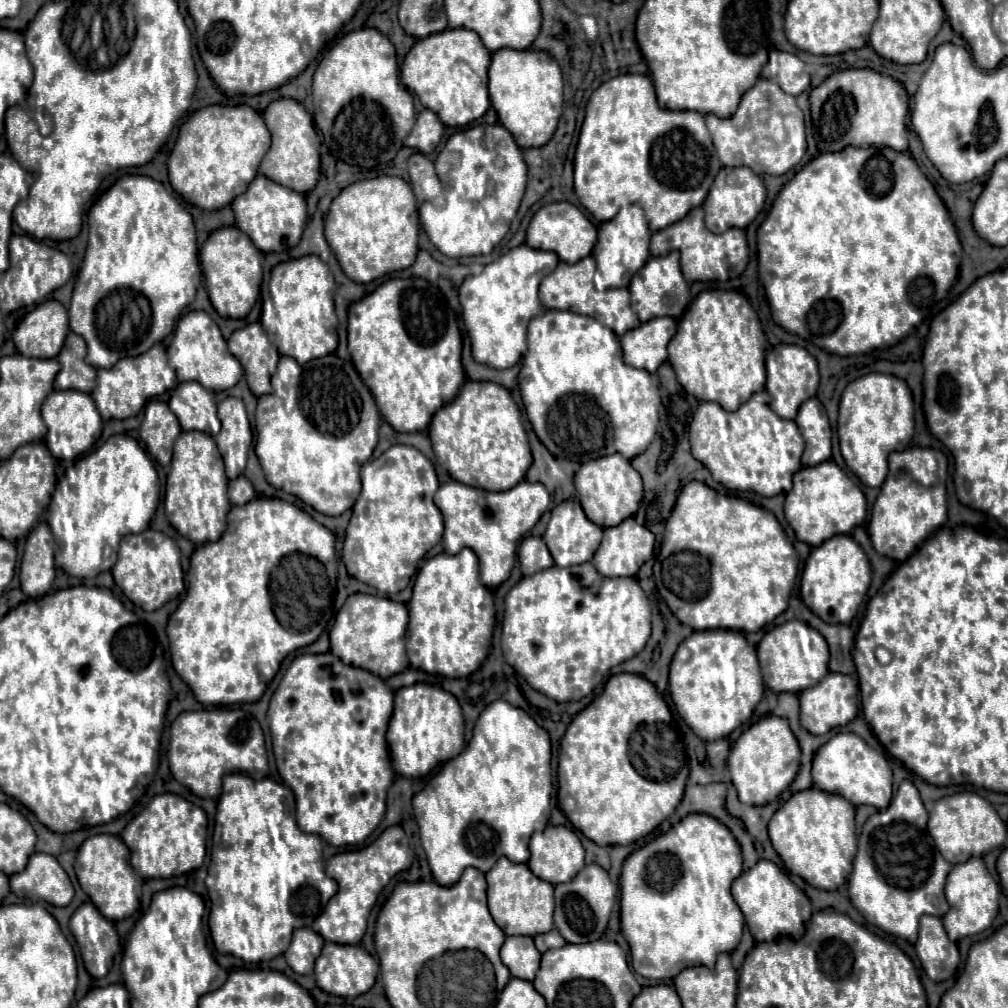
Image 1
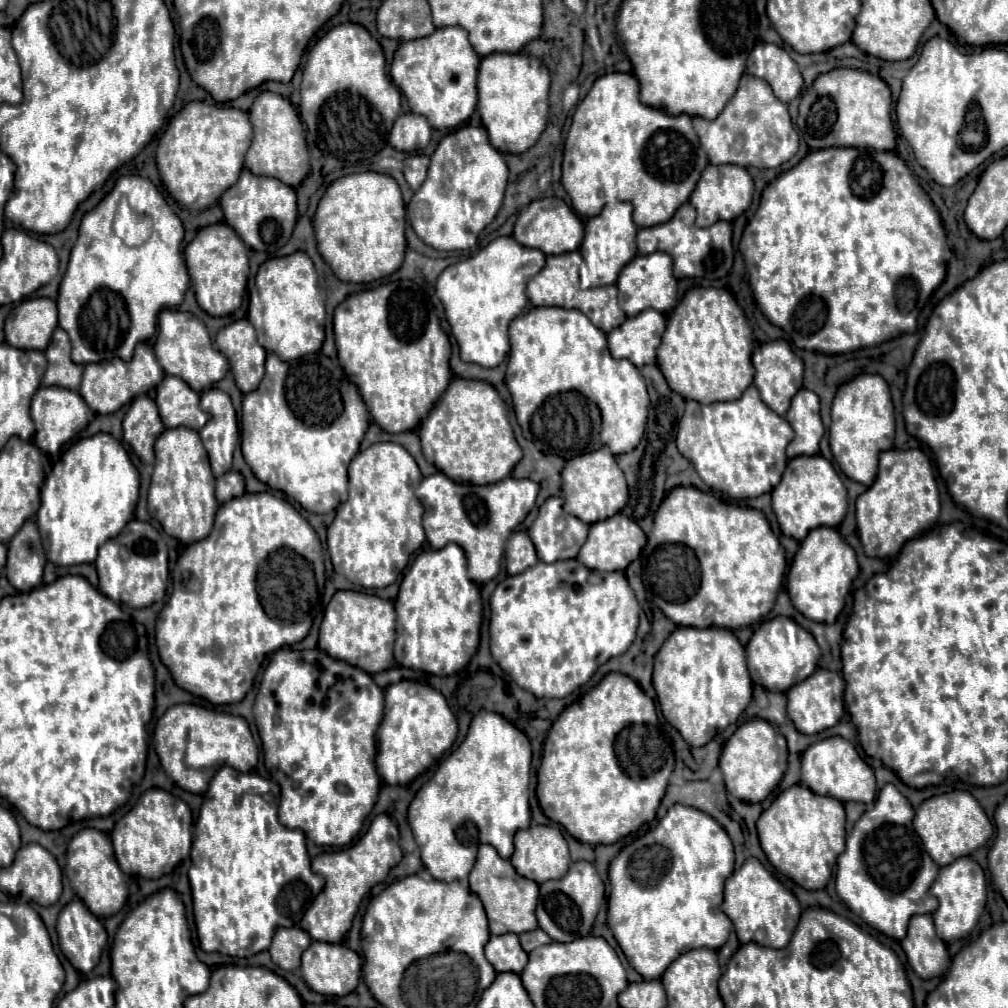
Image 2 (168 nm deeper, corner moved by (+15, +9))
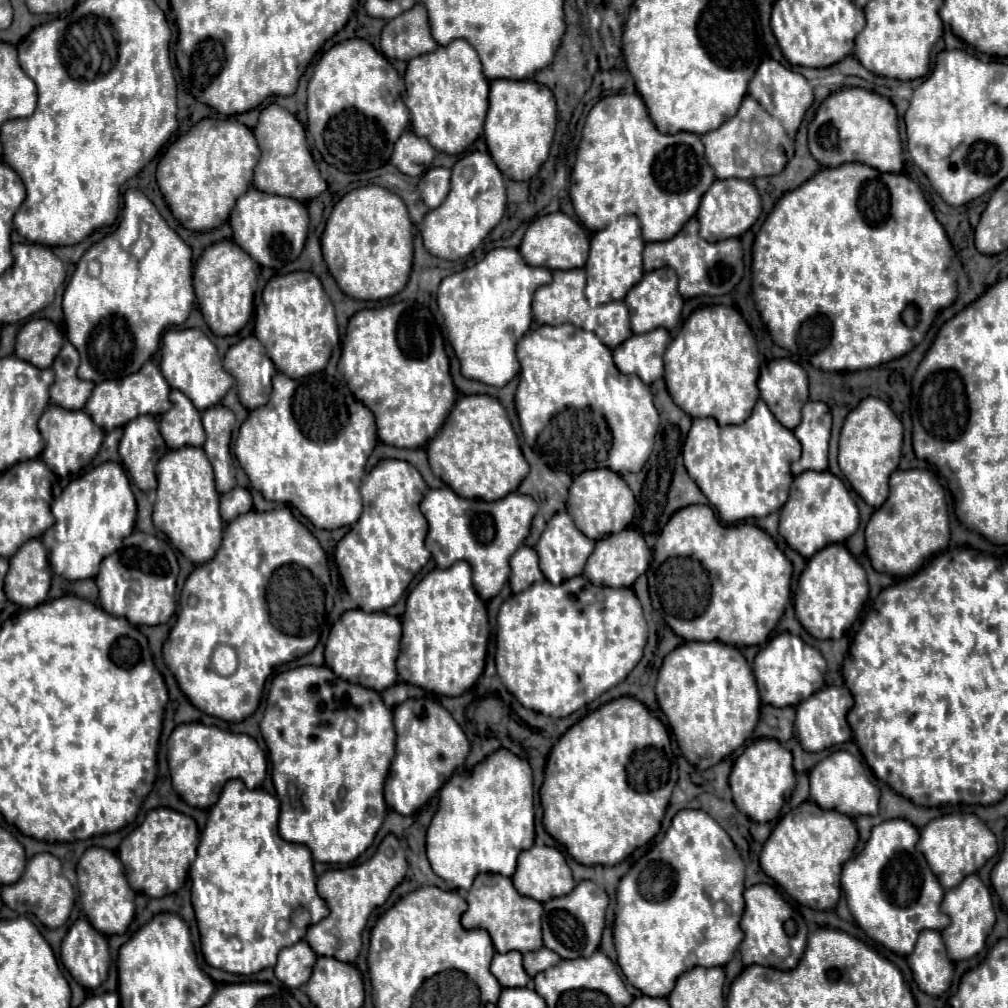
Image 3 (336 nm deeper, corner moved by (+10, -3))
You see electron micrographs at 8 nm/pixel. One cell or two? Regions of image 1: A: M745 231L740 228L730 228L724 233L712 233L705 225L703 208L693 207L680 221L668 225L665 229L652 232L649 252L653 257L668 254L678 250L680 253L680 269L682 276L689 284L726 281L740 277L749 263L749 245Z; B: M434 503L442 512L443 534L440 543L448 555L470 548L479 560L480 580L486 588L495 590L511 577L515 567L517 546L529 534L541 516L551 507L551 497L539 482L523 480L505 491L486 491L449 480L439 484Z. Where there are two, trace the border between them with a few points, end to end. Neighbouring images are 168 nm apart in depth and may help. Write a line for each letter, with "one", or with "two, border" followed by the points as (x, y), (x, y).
A: one
B: one

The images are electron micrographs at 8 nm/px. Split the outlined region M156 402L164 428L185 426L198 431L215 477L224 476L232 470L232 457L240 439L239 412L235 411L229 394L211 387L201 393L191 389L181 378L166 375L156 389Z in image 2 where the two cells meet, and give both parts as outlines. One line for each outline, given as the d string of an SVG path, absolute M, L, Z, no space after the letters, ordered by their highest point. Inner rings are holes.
M166 375L156 389L156 402L164 428L185 426L200 431L207 416L200 408L200 393L195 392L181 378Z
M211 387L200 393L200 408L207 416L207 423L198 431L215 477L224 476L232 470L232 457L240 439L239 412L235 411L229 394Z

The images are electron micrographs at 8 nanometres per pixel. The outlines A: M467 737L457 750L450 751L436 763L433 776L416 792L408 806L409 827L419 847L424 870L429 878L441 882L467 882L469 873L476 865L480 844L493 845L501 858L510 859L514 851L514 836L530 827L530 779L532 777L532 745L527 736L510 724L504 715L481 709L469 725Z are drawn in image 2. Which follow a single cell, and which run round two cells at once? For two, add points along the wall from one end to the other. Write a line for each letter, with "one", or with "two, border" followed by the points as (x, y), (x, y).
A: one

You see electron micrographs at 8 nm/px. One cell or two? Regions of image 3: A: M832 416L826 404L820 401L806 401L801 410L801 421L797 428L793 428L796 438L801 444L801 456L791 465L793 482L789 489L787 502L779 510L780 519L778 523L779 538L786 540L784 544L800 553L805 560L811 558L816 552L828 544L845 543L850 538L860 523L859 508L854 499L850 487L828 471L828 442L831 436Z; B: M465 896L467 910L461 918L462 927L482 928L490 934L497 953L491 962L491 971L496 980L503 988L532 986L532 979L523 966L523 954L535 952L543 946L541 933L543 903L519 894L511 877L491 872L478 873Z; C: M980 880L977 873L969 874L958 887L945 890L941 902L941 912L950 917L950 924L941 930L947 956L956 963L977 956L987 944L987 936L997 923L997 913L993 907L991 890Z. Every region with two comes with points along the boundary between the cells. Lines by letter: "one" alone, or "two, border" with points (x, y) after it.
A: two, border (827, 469), (822, 471), (806, 470), (793, 477)
B: two, border (497, 953), (517, 950), (522, 955)
C: one

